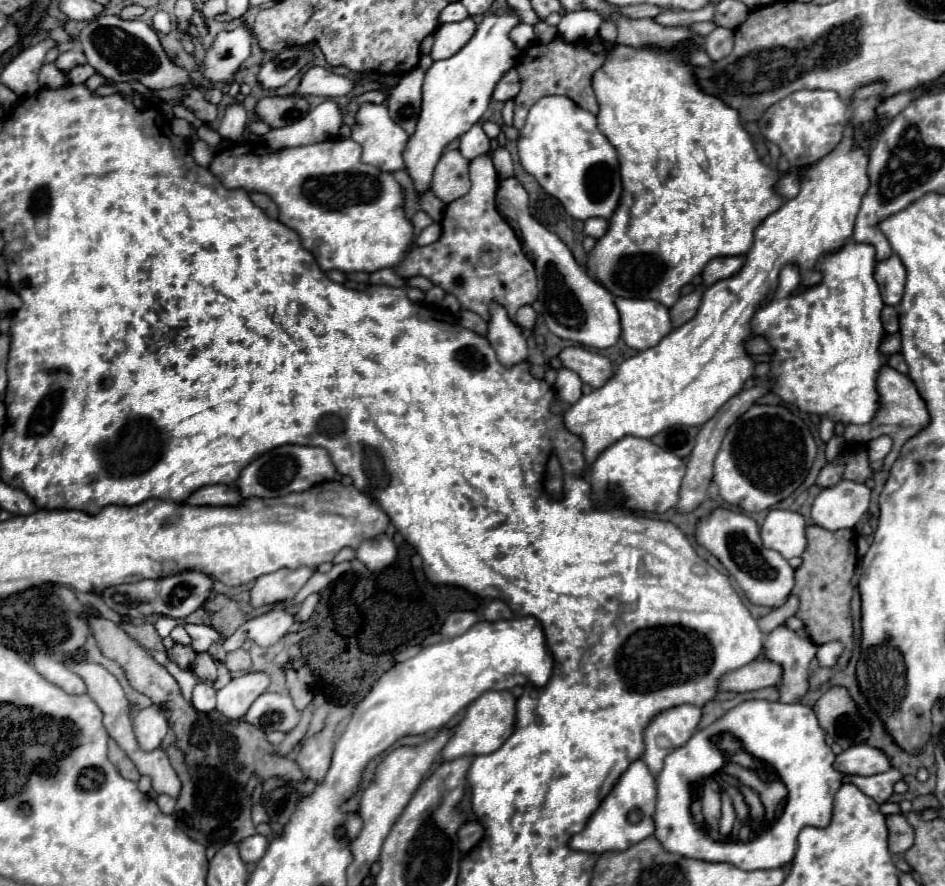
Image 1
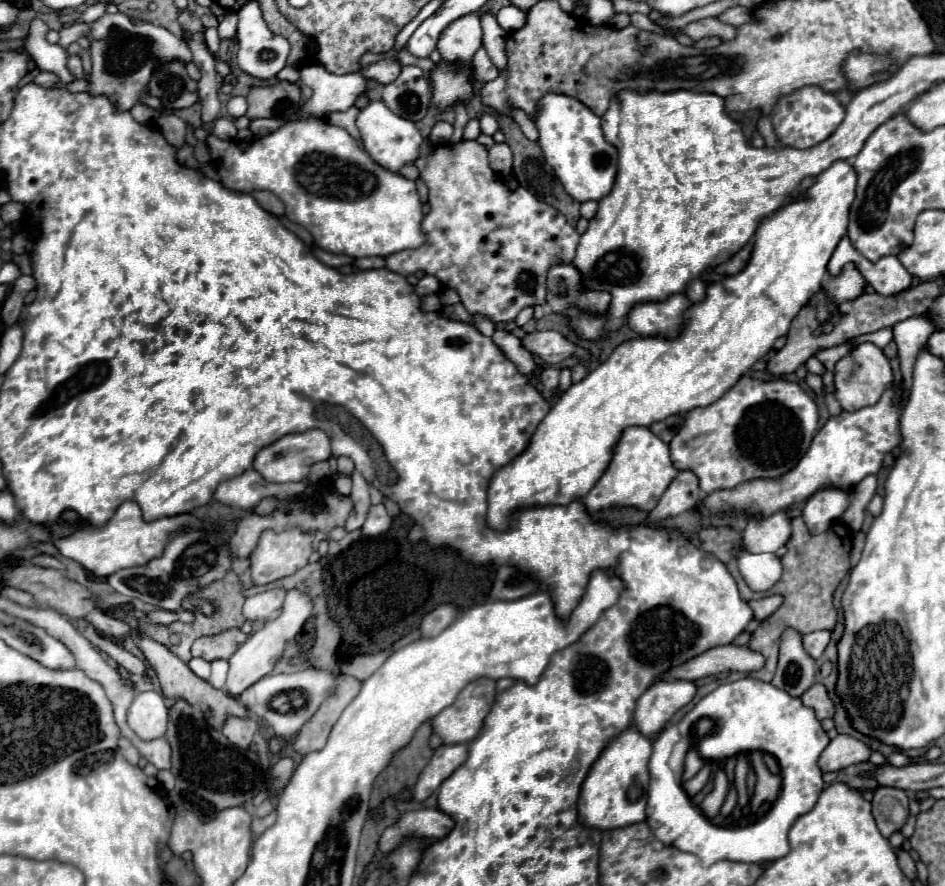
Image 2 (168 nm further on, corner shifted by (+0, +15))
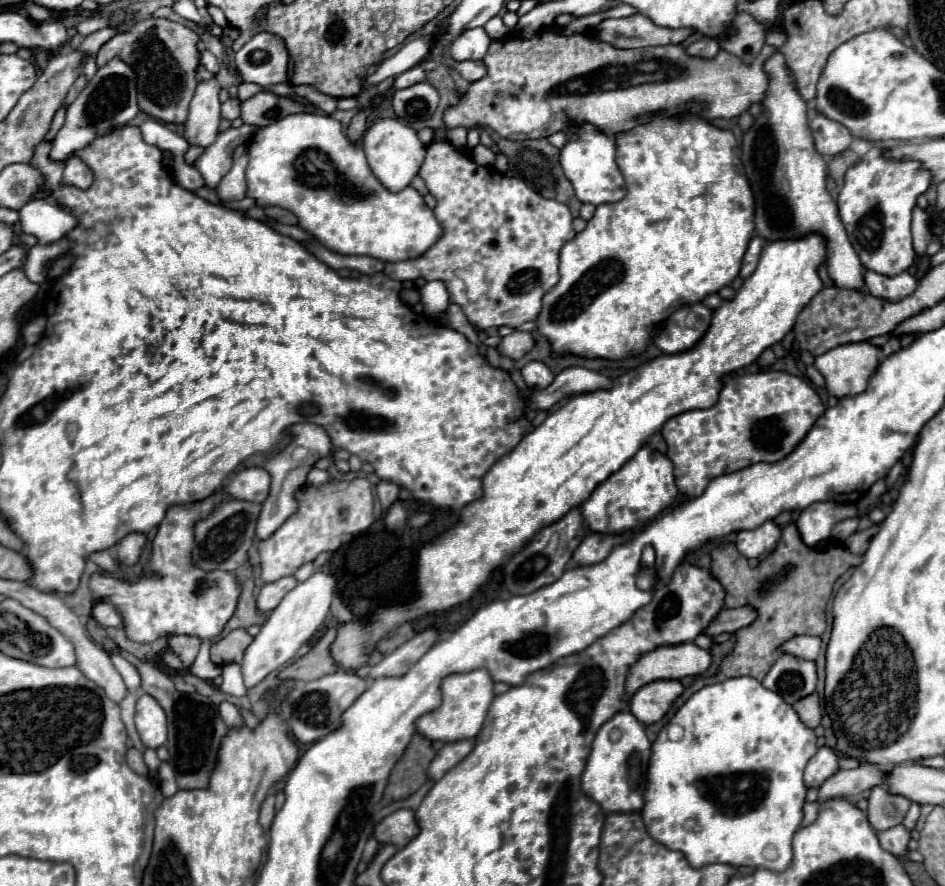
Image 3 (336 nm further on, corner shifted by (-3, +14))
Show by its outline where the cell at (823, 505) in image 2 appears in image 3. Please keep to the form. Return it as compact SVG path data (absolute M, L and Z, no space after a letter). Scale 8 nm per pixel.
M825 501L825 503L815 503L805 511L801 511L797 525L803 541L815 547L819 541L829 539L833 527L847 517L859 517L855 505Z

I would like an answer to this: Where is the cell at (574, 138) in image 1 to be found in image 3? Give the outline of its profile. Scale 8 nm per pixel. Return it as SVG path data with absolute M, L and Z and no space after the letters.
M569 123L565 129L567 143L559 153L559 163L563 167L565 177L571 181L575 195L583 203L613 203L625 197L625 181L623 175L615 163L615 137L603 135L595 125L591 123Z

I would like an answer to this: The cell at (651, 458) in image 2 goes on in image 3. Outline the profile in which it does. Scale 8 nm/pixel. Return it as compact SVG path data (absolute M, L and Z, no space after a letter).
M643 445L617 473L613 473L591 493L587 503L581 505L581 513L589 527L597 533L623 533L657 517L675 501L677 493L671 459L649 445Z

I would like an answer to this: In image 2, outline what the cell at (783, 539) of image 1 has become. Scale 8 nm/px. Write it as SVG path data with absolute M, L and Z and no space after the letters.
M776 512L764 520L752 518L742 532L742 540L748 552L760 554L760 552L776 552L778 548L786 546L790 534L792 534L790 518L786 516L786 512Z

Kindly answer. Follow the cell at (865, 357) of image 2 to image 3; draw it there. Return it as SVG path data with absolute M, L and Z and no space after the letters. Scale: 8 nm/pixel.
M869 341L841 345L815 357L815 367L827 381L827 391L835 397L855 397L869 385L869 377L879 367L879 347Z

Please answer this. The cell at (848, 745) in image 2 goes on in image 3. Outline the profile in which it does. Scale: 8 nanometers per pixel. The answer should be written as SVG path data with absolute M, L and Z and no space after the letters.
M821 747L815 757L805 767L805 783L807 787L819 787L825 779L839 771L839 755L831 747Z

